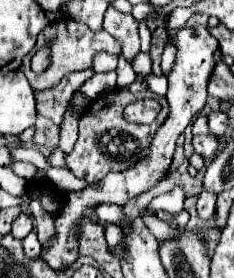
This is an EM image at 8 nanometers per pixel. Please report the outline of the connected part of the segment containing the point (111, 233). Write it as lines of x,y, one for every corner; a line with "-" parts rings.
104,224
104,230
107,246
110,246
110,248
118,248
118,246
122,244
122,234
120,234
120,228
110,226
110,224

